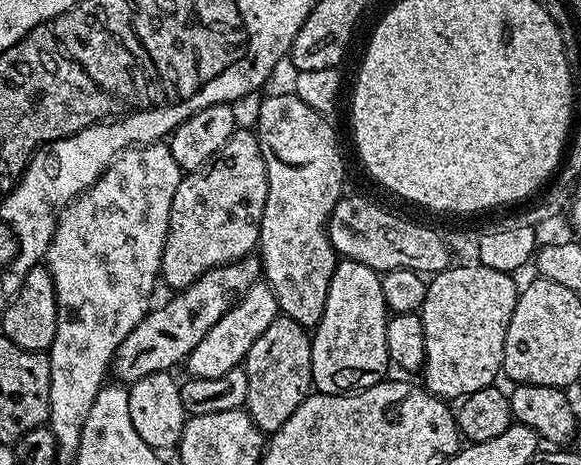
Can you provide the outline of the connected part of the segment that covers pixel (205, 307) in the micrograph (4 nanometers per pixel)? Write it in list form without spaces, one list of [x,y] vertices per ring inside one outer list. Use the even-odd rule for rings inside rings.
[[[258,257],[238,258],[235,262],[205,272],[193,284],[172,293],[170,295],[172,298],[164,306],[156,305],[148,310],[147,315],[137,324],[137,328],[133,328],[133,332],[129,332],[129,336],[125,336],[122,348],[115,353],[115,358],[111,361],[114,377],[116,374],[119,377],[116,379],[120,383],[130,384],[145,376],[174,371],[174,366],[178,362],[180,365],[187,359],[189,352],[193,352],[193,348],[197,348],[197,344],[201,344],[205,332],[209,332],[209,328],[213,328],[213,324],[217,324],[217,320],[221,320],[221,316],[225,316],[225,312],[229,312],[229,308],[236,306],[241,300],[241,296],[245,292],[249,292],[249,288],[253,288],[253,284],[260,282],[262,274],[263,264]]]

